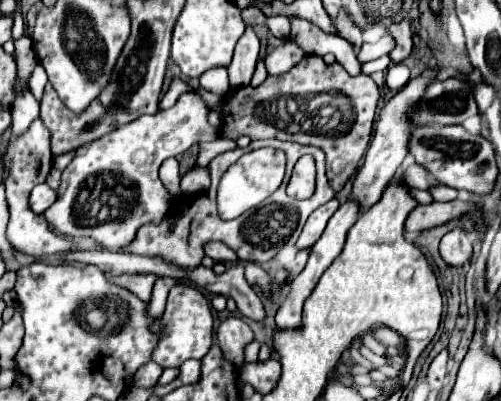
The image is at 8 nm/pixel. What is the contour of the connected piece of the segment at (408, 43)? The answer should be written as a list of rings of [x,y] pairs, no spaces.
[[[402,19],[400,23],[394,23],[392,27],[388,27],[390,35],[396,41],[396,47],[390,51],[390,59],[394,63],[400,63],[402,59],[406,59],[412,51],[412,31],[410,31],[410,21]]]

